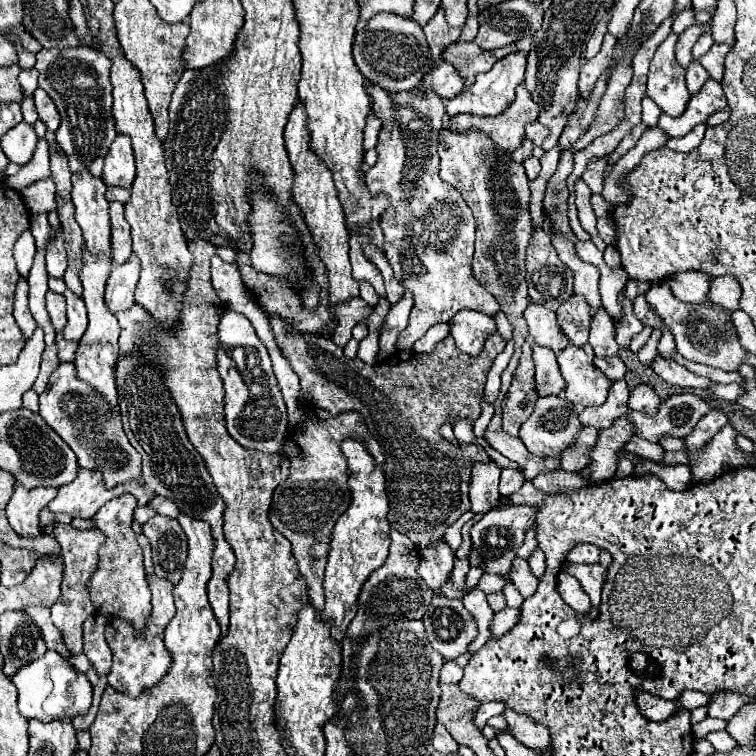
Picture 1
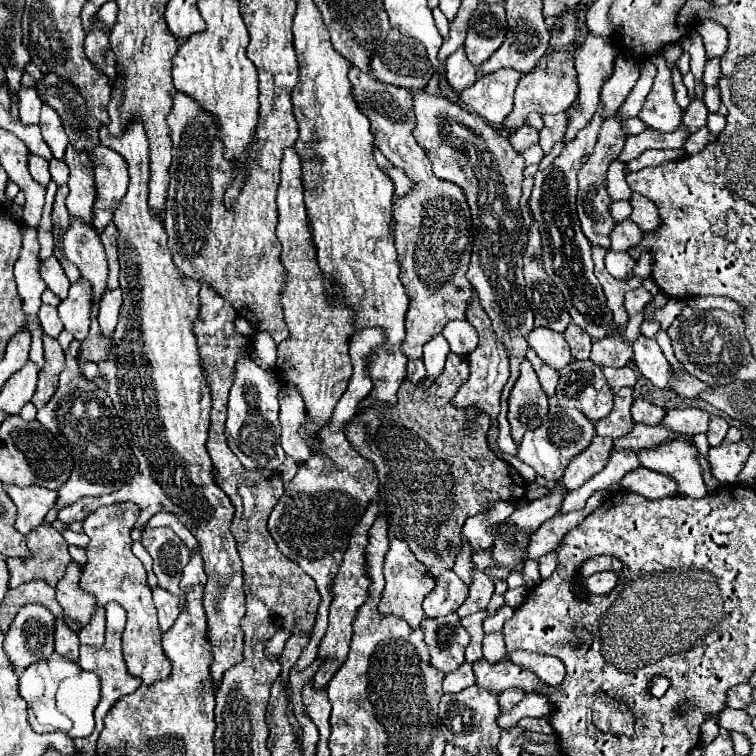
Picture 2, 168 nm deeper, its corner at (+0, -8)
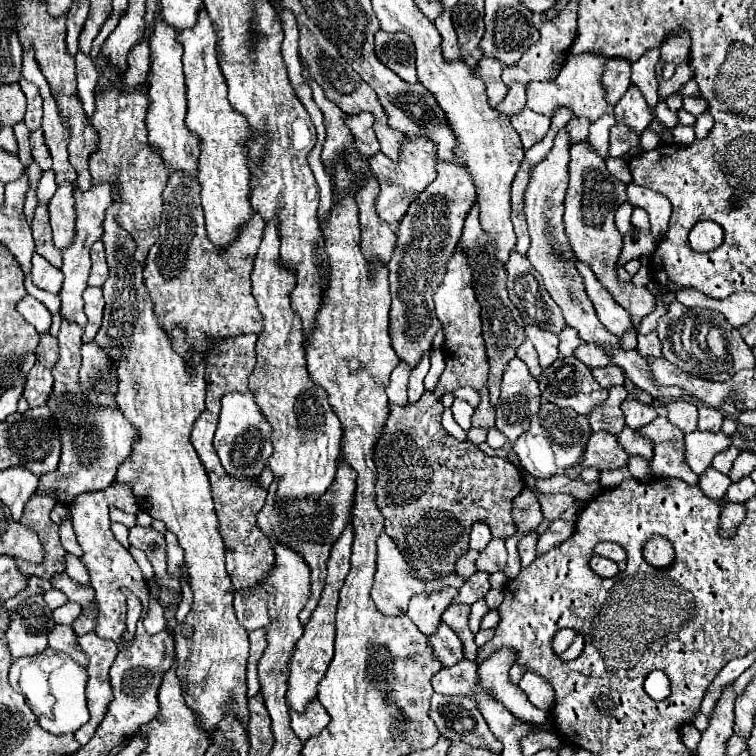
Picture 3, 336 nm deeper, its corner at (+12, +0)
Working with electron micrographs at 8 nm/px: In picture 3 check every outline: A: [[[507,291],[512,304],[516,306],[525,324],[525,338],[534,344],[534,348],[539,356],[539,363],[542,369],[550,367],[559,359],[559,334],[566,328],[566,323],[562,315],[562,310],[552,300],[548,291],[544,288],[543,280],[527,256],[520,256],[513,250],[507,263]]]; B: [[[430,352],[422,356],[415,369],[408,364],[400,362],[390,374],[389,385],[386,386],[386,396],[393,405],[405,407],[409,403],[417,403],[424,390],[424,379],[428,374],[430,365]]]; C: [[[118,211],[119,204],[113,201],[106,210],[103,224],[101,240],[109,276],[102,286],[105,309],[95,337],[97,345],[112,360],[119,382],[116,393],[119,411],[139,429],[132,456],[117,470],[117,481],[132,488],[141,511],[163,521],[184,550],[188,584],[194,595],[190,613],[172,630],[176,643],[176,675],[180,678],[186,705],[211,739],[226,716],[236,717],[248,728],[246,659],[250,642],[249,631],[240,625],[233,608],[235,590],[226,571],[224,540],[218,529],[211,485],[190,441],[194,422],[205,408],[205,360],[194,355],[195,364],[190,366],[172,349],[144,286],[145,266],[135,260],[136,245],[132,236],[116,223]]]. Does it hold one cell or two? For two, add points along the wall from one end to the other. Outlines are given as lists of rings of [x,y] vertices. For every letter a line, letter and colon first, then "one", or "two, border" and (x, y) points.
A: two, border (525, 326), (528, 324), (537, 325), (558, 335)
B: two, border (412, 369), (409, 372), (406, 386), (406, 398), (408, 401)
C: one

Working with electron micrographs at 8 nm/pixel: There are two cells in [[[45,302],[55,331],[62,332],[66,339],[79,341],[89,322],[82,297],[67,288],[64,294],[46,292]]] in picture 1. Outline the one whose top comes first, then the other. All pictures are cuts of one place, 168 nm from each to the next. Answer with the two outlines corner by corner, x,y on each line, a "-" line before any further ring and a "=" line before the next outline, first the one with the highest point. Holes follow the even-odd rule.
68,288
64,291
63,296
67,308
67,322
61,332
66,339
79,341
82,335
84,335
89,322
84,300
=
52,291
46,292
46,310
50,316
56,332
63,331
67,322
67,308
63,294
56,294

